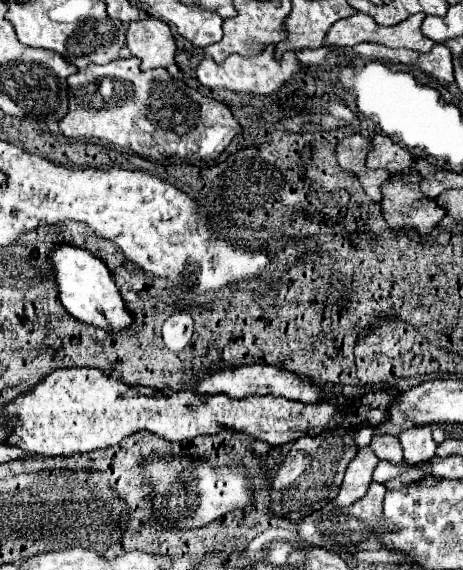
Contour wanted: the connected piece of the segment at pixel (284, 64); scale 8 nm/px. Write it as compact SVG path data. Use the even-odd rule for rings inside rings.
M268 44L256 56L244 58L244 56L232 54L222 64L214 62L212 58L204 58L196 68L196 76L208 88L226 88L226 90L232 90L232 92L250 92L250 94L272 94L286 80L290 80L298 70L300 70L300 62L296 60L294 52L284 52L282 58L276 60L274 58L274 46Z

